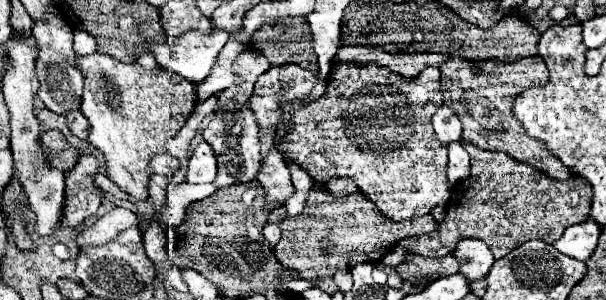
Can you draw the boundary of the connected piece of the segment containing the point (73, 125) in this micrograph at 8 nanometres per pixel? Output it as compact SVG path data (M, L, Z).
M74 111L66 115L68 121L68 129L78 137L78 139L88 139L88 119L84 119L82 111Z

